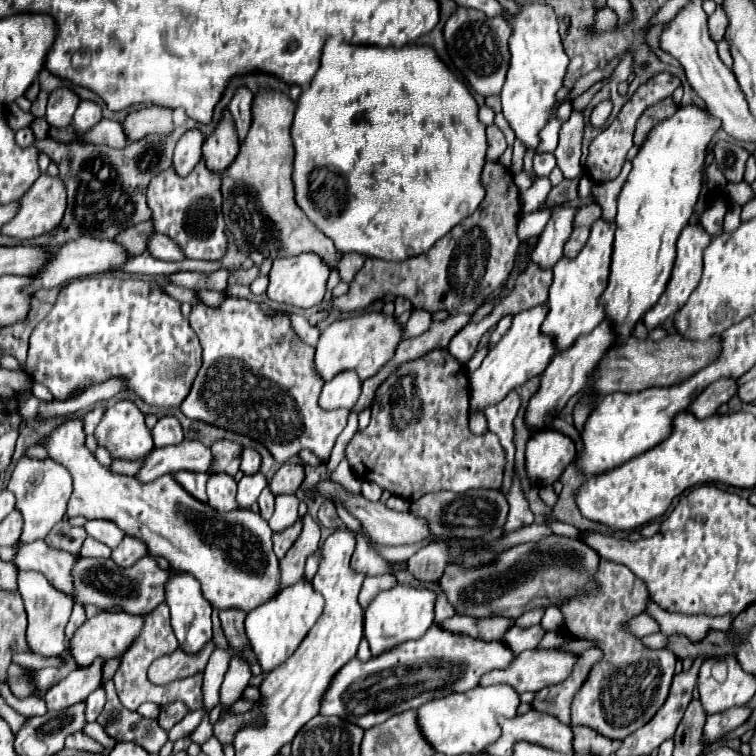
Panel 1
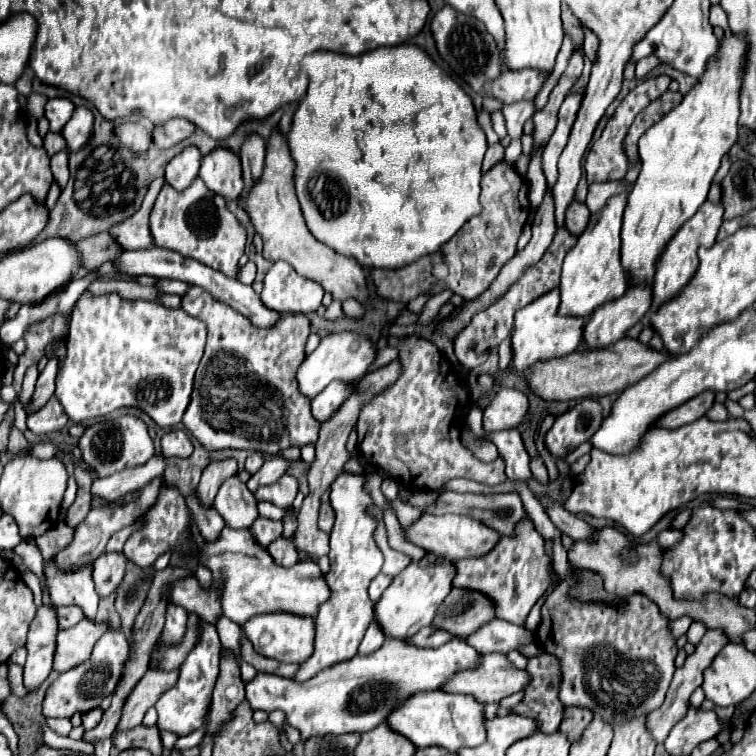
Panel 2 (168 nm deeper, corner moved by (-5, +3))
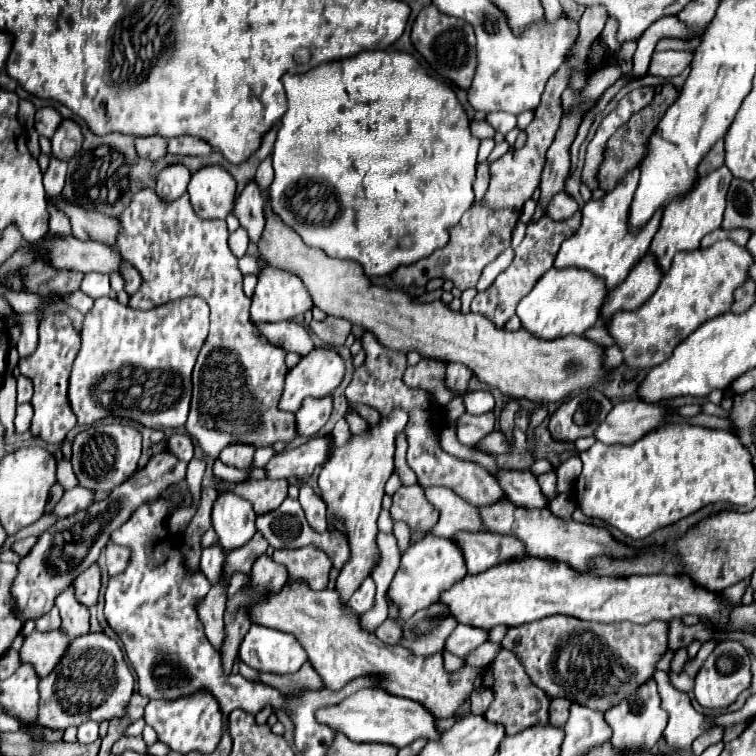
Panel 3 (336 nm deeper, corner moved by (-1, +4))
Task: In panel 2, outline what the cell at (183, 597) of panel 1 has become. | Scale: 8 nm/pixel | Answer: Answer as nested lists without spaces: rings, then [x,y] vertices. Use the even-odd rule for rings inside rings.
[[[203,623],[199,643],[195,645],[195,651],[191,651],[187,661],[183,663],[183,667],[179,671],[177,685],[173,689],[169,689],[155,703],[155,709],[159,713],[159,719],[157,719],[159,729],[167,729],[167,731],[173,731],[175,735],[183,737],[183,735],[189,735],[189,733],[203,727],[203,719],[205,719],[209,705],[211,705],[211,693],[215,687],[215,679],[219,675],[219,655],[221,655],[221,643],[219,643],[217,629]]]

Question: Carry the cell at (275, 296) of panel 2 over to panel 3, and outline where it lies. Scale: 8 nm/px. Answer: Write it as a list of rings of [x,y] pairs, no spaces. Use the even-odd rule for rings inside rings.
[[[265,266],[251,304],[251,322],[289,320],[313,308],[303,282],[285,270]]]

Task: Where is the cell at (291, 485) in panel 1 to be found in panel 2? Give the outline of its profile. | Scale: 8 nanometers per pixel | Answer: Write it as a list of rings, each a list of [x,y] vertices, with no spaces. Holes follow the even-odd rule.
[[[283,475],[275,485],[259,487],[259,491],[255,491],[257,501],[269,501],[277,507],[291,507],[295,495],[297,495],[297,479],[291,475]]]

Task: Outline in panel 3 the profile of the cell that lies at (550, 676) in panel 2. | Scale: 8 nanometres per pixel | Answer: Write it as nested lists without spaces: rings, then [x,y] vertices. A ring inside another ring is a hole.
[[[509,650],[499,652],[499,658],[495,658],[495,662],[493,662],[493,672],[495,672],[495,680],[497,680],[495,686],[493,686],[497,698],[491,704],[491,708],[485,712],[485,716],[491,722],[503,722],[507,726],[507,734],[509,736],[519,734],[521,730],[531,728],[531,726],[545,726],[545,724],[549,724],[551,698],[541,688],[537,688],[531,682],[531,678],[525,672],[525,666],[517,658],[517,654],[509,652]]]

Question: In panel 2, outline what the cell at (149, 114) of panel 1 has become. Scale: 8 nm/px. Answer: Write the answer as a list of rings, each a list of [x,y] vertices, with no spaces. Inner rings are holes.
[[[171,119],[171,123],[165,123],[163,127],[153,129],[153,145],[159,149],[169,149],[183,139],[191,137],[195,133],[195,125],[185,119]]]

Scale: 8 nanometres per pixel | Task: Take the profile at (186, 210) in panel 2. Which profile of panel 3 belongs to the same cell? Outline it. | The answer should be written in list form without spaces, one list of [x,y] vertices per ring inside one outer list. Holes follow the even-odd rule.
[[[153,188],[139,190],[139,194],[135,194],[127,210],[123,210],[119,220],[121,220],[121,234],[117,242],[119,252],[143,276],[141,290],[135,292],[129,302],[133,308],[149,310],[159,304],[187,296],[203,298],[211,308],[211,334],[207,336],[193,368],[193,398],[185,422],[187,432],[199,442],[203,454],[219,458],[221,450],[231,444],[251,444],[255,448],[265,448],[275,442],[291,442],[293,438],[297,438],[295,414],[279,408],[279,400],[283,394],[283,380],[289,372],[285,364],[287,352],[267,342],[267,338],[263,338],[259,330],[255,330],[255,324],[249,320],[251,298],[243,294],[243,274],[237,268],[239,258],[231,252],[227,244],[229,230],[225,220],[199,218],[191,206],[189,194],[183,194],[173,202],[165,202],[157,196]]]

